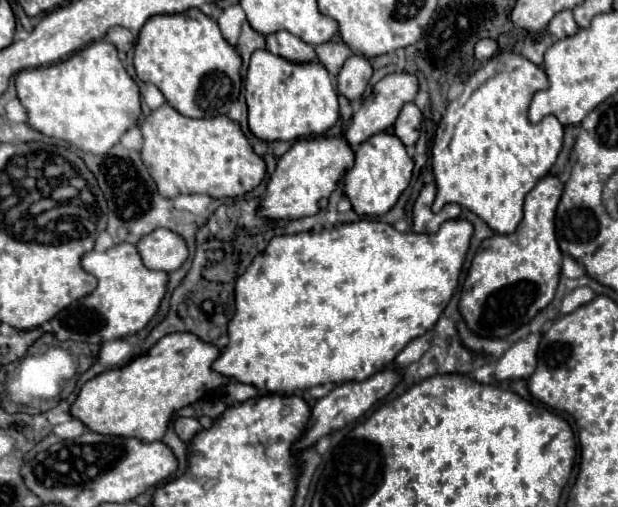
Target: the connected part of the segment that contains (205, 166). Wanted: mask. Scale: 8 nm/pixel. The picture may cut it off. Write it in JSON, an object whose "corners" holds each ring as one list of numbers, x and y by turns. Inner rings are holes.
{"corners":[[169,104,153,110,141,124,143,146,141,146,141,160,147,166,147,172,157,184,157,190,163,198,175,198,179,194,205,194,211,198,235,198,251,192,259,182,265,178,265,162,253,152,251,144,247,142,241,126,227,116,215,118,185,118]]}

